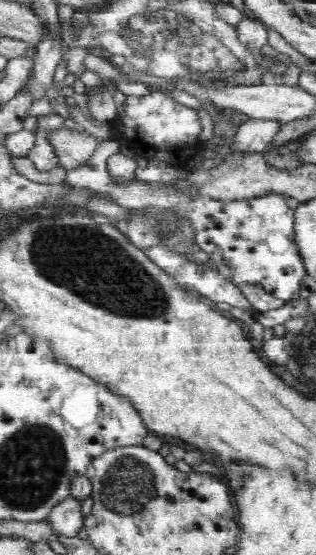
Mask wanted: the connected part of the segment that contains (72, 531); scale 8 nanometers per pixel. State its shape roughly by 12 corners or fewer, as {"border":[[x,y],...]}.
{"border":[[69,496],[47,520],[55,532],[73,537],[83,527],[81,500]]}

